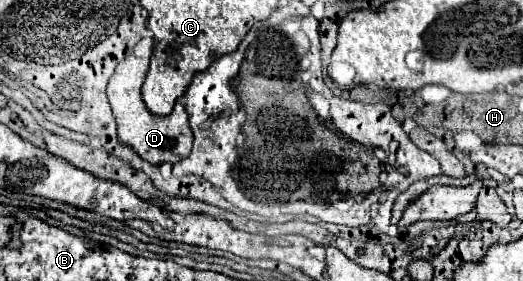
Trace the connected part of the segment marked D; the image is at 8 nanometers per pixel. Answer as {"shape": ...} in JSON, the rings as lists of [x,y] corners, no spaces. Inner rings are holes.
{"shape":[[[144,37],[134,47],[134,53],[116,67],[112,79],[108,81],[106,95],[108,95],[108,101],[110,101],[112,111],[114,111],[114,119],[118,125],[116,133],[118,133],[120,143],[132,147],[142,159],[146,159],[152,165],[160,165],[160,163],[172,163],[174,165],[174,163],[188,157],[194,137],[192,137],[192,131],[188,125],[188,113],[180,103],[176,103],[174,111],[168,117],[156,117],[156,115],[148,113],[148,109],[142,101],[140,87],[142,87],[142,81],[144,81],[144,75],[148,69],[152,45],[154,45],[154,41],[150,37]]]}

